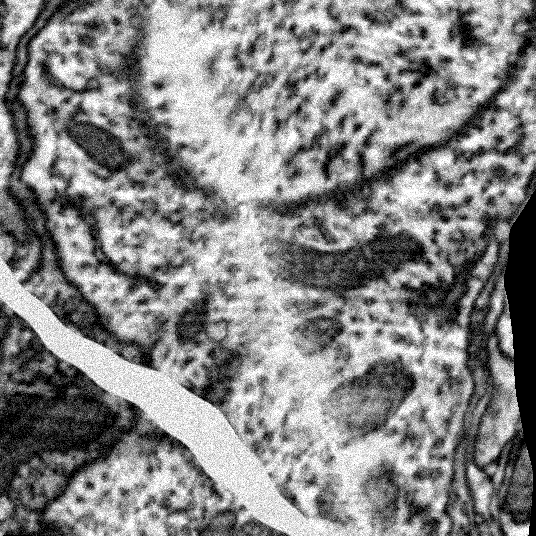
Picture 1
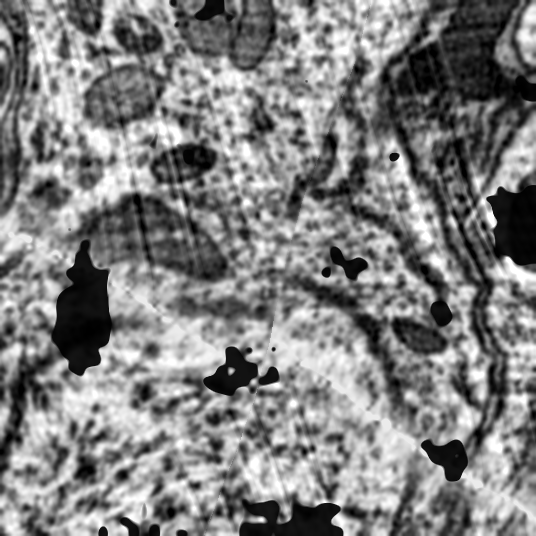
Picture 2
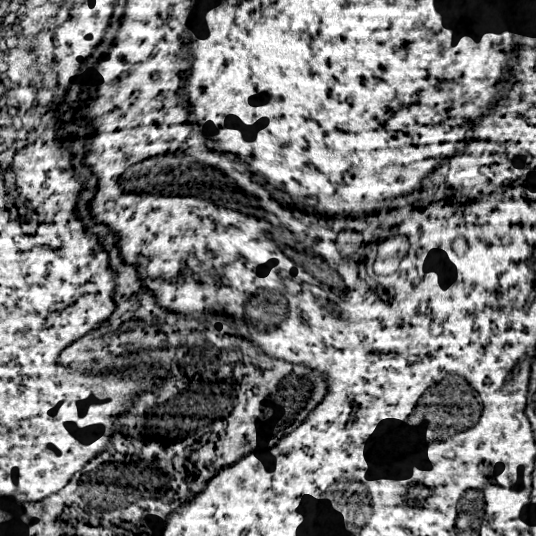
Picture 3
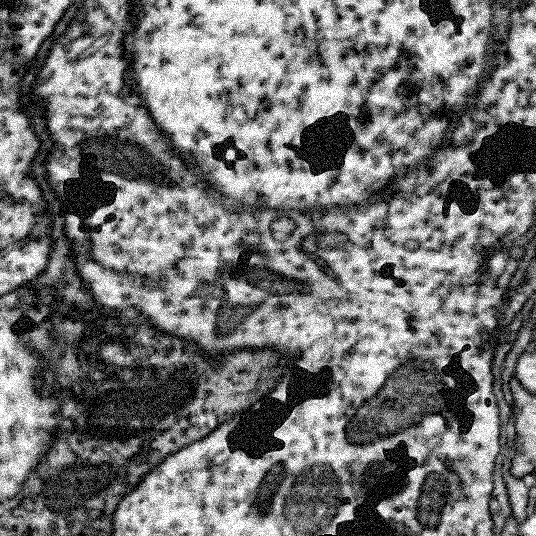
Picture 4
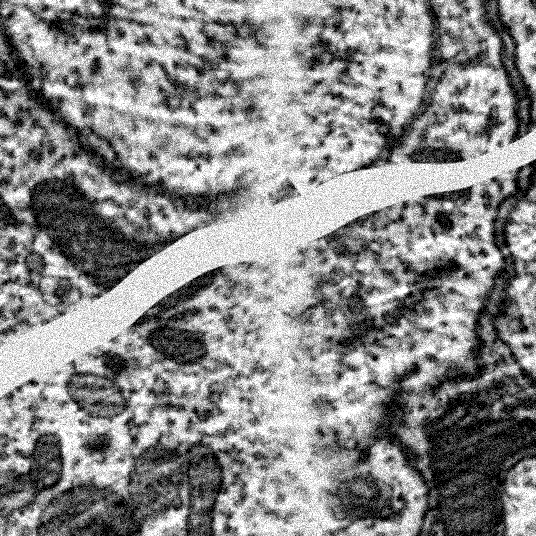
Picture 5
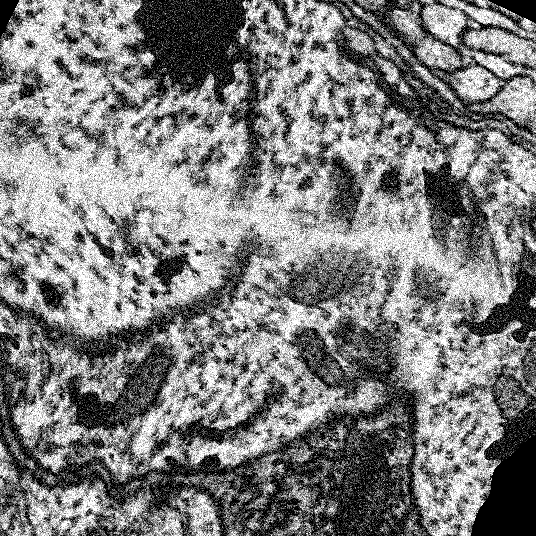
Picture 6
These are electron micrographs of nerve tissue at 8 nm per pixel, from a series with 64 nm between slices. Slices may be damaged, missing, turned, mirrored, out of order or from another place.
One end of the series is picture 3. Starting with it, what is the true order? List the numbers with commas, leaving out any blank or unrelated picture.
3, 4, 6, 1, 2, 5

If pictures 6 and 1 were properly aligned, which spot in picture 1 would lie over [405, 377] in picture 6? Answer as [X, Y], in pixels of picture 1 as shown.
[220, 373]

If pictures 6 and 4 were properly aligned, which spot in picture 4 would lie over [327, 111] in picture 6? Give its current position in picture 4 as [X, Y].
[429, 252]

